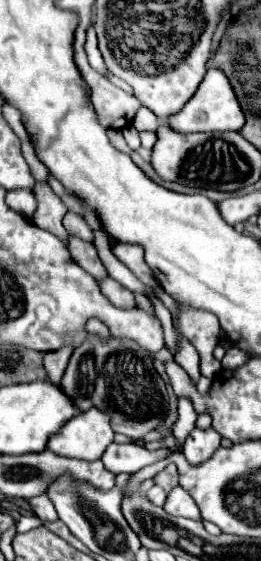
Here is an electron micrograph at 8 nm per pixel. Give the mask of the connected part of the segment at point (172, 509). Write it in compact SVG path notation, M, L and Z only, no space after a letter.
M174 487L164 503L164 511L168 511L168 515L178 515L178 517L190 517L190 519L200 519L200 511L194 503L194 499L182 489L182 487Z

